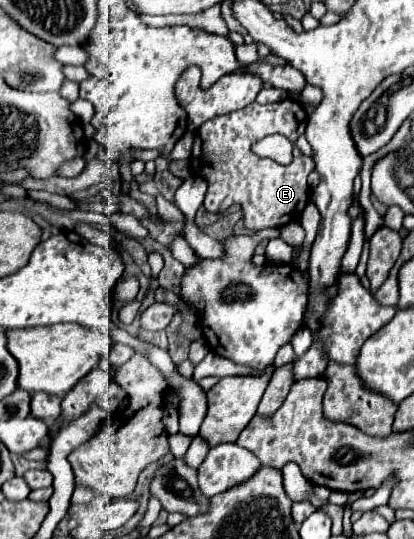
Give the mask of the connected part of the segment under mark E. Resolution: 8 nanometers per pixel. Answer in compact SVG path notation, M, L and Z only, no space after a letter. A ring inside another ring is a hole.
M286 98L274 104L252 102L242 110L204 122L198 128L190 154L192 172L196 172L208 182L204 208L208 212L220 214L232 204L240 204L244 226L254 232L298 220L310 198L306 176L314 170L314 160L310 156L304 156L294 146L294 160L288 166L280 166L270 158L256 156L252 152L252 144L256 144L268 134L282 134L290 142L296 142L296 138L304 134L306 120L308 114L304 106L298 100Z

